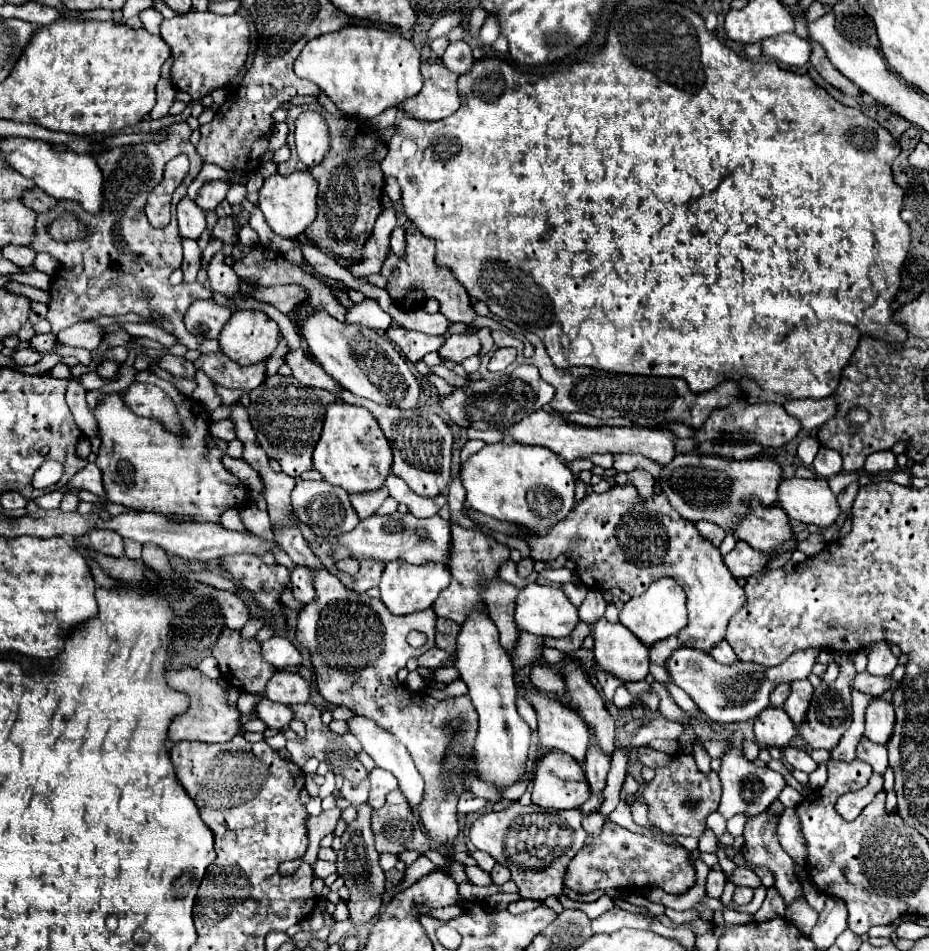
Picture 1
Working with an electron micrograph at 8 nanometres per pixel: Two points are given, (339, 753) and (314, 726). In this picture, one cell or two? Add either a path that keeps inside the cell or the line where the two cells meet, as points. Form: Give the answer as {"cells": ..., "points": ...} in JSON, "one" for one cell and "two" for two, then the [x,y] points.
{"cells":"one","points":[[330,737]]}

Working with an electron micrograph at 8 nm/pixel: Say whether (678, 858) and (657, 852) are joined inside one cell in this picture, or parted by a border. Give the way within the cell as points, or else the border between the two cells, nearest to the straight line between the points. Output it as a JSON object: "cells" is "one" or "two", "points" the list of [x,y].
{"cells":"one","points":[[668,856]]}

